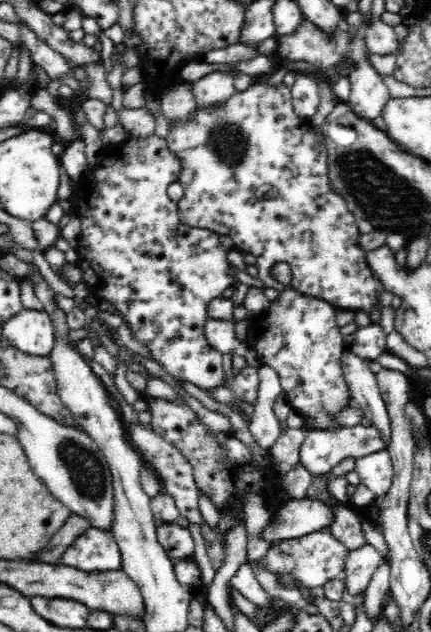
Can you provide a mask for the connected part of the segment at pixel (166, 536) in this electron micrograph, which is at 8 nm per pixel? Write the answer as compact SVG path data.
M157 522L156 536L167 555L175 560L191 559L195 551L193 537L188 528L169 522Z

